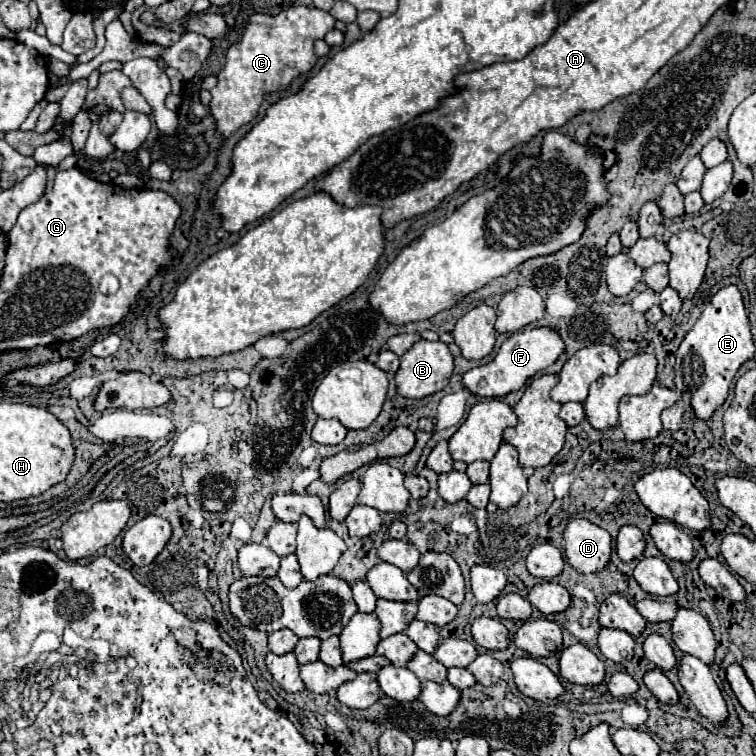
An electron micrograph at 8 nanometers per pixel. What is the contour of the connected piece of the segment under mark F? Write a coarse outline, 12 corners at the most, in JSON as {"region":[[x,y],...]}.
{"region":[[554,328],[512,334],[496,358],[464,374],[484,398],[520,390],[564,352]]}

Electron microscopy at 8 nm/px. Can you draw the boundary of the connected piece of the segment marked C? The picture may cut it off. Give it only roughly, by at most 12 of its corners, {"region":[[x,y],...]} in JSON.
{"region":[[314,6],[252,14],[210,90],[216,132],[316,64],[334,28]]}

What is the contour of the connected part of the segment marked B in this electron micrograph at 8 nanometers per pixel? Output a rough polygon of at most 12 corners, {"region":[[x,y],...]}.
{"region":[[420,340],[400,356],[398,394],[424,398],[448,386],[454,358]]}

